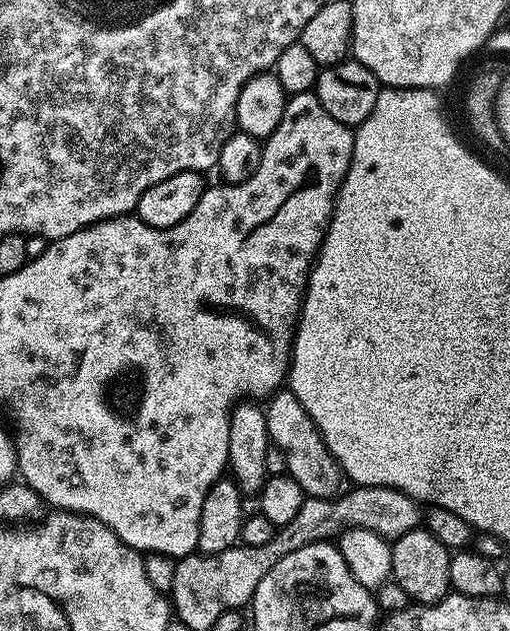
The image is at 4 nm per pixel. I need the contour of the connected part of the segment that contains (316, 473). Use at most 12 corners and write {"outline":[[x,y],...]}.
{"outline":[[290,390],[264,403],[272,445],[310,498],[338,493],[339,467]]}

